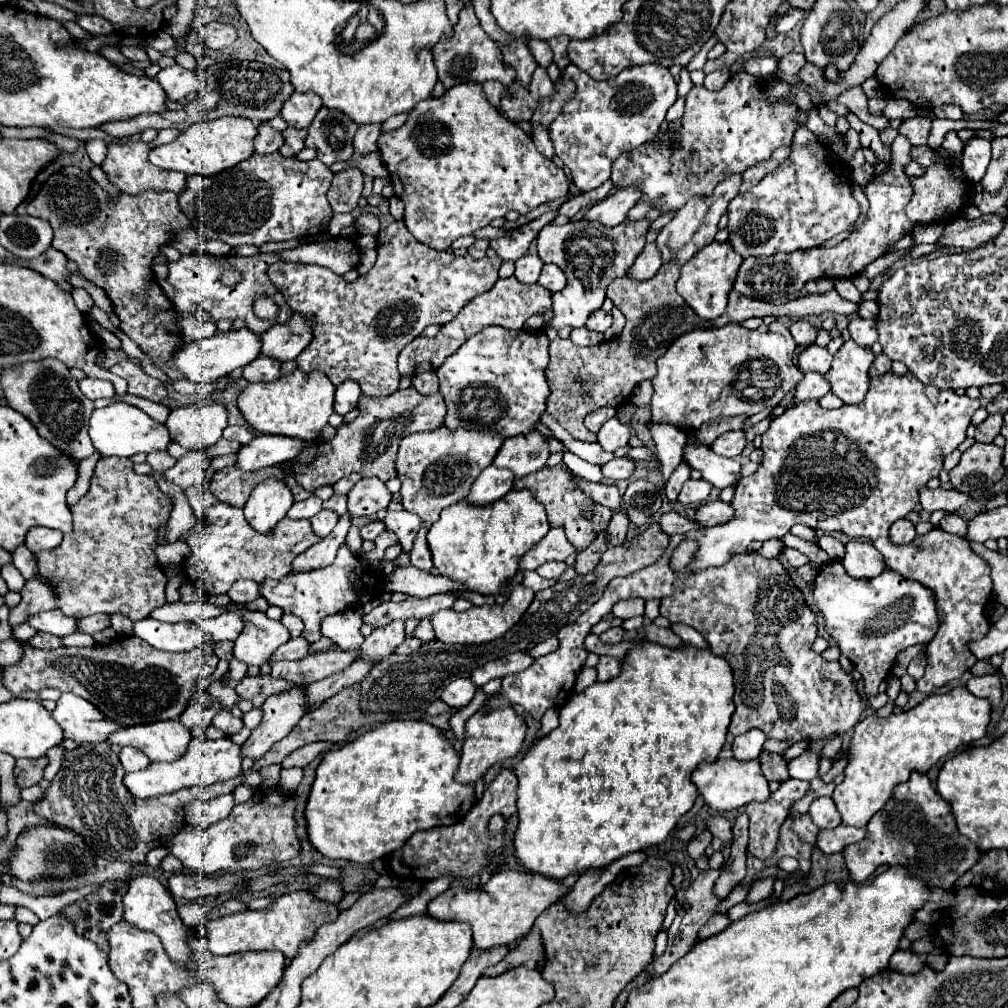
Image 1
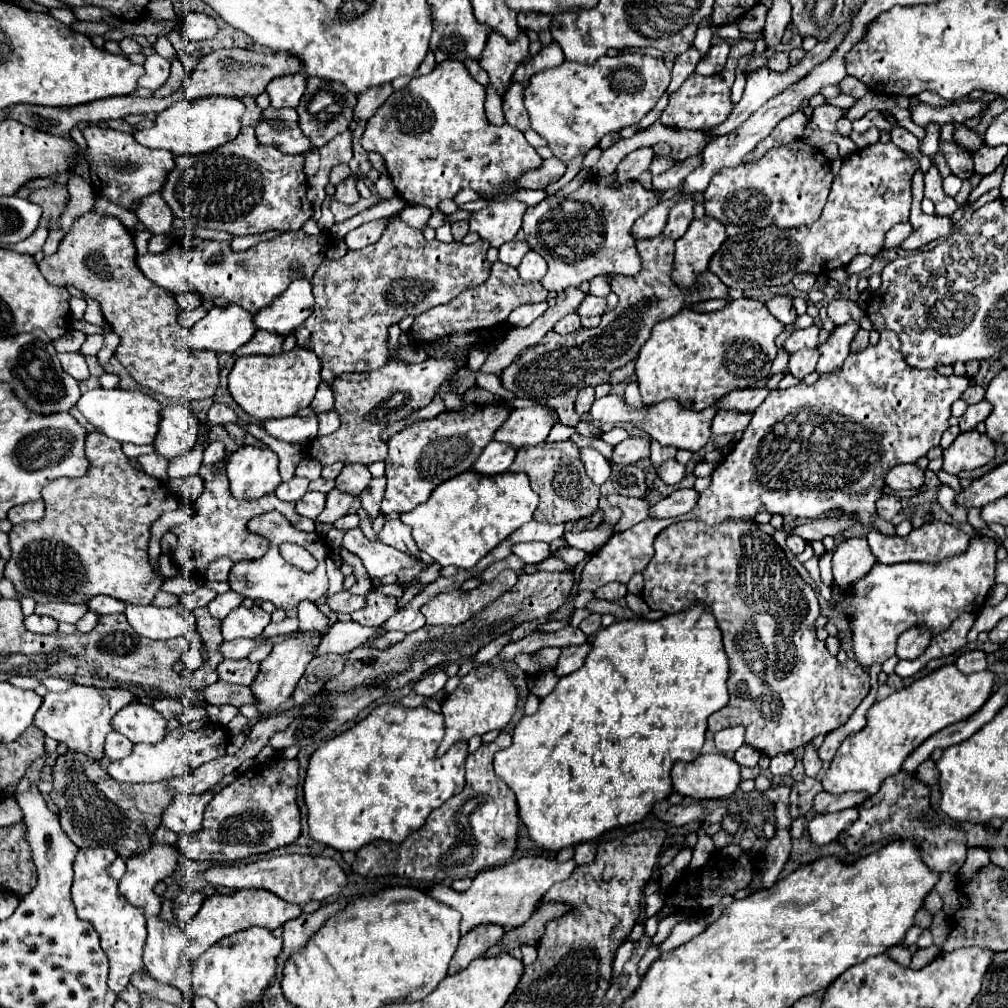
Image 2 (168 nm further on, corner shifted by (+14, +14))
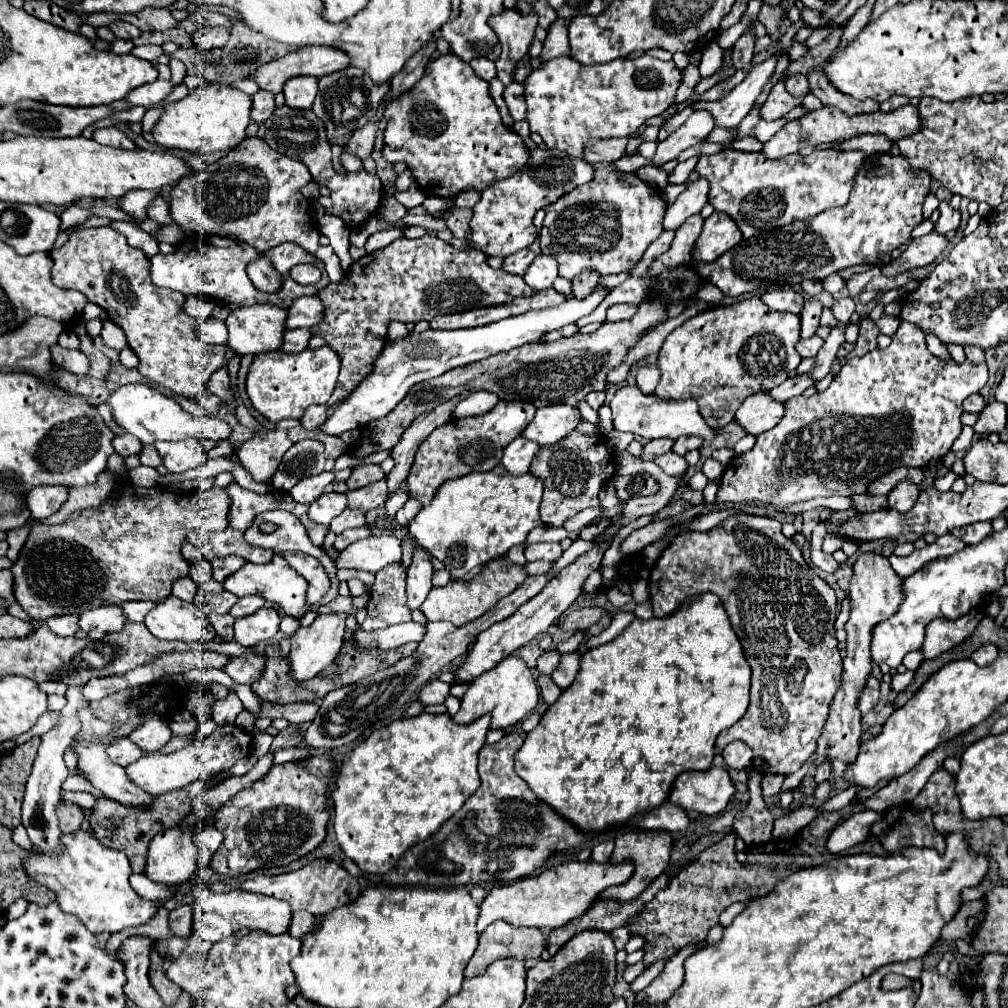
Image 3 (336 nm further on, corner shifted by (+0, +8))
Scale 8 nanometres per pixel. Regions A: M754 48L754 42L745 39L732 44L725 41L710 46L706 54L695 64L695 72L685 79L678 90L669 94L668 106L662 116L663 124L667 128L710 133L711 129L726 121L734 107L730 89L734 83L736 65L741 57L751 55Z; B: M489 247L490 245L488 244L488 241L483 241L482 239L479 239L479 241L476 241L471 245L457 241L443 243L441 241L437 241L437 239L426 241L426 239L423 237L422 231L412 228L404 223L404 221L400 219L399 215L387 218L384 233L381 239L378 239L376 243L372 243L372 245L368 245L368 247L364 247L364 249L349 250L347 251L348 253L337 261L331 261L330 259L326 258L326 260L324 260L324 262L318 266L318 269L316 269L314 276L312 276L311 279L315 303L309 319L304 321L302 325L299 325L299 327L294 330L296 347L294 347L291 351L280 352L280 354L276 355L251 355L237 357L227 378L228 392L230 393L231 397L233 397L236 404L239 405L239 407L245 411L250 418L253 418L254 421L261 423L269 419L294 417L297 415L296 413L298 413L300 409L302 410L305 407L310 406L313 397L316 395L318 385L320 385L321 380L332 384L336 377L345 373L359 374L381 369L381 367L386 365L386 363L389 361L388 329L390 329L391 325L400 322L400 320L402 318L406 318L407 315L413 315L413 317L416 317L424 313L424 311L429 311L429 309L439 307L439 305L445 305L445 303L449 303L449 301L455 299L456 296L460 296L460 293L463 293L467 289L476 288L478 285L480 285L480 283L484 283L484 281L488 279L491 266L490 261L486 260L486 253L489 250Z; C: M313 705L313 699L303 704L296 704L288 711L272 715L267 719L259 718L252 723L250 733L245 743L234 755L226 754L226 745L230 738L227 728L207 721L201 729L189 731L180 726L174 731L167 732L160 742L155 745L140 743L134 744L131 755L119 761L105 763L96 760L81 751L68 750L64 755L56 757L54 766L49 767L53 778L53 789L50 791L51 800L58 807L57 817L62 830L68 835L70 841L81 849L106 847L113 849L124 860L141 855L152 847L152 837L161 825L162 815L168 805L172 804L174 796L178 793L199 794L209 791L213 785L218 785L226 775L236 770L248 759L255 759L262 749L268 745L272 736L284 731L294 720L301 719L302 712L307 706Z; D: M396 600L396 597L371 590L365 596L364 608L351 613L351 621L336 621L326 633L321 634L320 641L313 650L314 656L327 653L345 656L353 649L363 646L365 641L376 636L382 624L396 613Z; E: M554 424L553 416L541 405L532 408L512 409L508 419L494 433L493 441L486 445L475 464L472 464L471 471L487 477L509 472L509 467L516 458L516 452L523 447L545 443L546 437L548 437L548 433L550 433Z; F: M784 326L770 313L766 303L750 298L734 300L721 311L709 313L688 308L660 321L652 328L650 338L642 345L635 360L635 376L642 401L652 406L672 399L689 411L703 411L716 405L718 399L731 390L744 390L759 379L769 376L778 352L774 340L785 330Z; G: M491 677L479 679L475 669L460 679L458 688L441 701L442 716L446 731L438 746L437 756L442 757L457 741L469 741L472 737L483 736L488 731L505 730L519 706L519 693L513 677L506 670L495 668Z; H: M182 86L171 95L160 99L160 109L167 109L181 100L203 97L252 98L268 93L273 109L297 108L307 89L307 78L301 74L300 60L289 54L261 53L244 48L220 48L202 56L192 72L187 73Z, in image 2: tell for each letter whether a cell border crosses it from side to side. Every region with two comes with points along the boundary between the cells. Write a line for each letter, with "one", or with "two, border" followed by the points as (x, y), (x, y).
A: two, border (731, 44), (725, 63), (717, 72), (708, 75), (694, 72)
B: two, border (296, 346), (310, 349), (314, 353), (320, 361), (319, 376), (321, 379)
C: two, border (225, 754), (208, 760), (182, 775), (144, 783), (119, 782), (106, 772), (106, 763)
D: two, border (351, 621), (354, 620), (359, 624), (378, 628)
E: two, border (493, 441), (505, 442), (517, 451)
F: one
G: one
H: two, border (300, 72), (276, 76), (265, 87), (265, 90)

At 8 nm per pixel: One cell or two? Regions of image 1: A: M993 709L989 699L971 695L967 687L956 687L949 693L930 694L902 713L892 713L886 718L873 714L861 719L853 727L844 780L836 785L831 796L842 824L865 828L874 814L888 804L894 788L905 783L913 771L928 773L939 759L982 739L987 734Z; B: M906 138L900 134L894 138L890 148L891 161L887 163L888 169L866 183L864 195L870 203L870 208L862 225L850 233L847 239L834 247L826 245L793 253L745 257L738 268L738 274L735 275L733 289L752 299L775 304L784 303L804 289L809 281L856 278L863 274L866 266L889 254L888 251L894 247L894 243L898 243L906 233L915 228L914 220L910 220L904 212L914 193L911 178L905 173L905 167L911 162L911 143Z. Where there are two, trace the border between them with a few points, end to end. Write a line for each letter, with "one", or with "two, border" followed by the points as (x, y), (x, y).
A: one
B: one

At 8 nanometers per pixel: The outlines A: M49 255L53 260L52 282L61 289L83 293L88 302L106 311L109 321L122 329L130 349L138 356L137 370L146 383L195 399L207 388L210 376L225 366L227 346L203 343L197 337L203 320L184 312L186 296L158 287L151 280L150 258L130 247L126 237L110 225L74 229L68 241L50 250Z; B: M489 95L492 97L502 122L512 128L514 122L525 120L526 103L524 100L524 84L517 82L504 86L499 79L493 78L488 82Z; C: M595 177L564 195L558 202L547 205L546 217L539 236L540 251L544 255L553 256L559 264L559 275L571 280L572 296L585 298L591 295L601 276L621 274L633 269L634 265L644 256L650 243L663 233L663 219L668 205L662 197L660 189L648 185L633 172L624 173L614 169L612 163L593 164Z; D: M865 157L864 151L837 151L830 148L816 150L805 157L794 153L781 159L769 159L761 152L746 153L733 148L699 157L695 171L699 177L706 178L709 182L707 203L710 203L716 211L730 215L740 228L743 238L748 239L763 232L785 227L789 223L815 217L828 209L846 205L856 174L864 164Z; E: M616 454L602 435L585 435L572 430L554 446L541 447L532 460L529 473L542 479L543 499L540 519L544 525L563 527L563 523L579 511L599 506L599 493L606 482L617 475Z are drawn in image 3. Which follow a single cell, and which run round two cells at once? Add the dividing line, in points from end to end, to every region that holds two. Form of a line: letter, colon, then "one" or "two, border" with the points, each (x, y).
A: one
B: two, border (505, 86), (501, 96), (514, 121)
C: two, border (600, 276), (594, 269), (584, 269), (571, 280)
D: one
E: one

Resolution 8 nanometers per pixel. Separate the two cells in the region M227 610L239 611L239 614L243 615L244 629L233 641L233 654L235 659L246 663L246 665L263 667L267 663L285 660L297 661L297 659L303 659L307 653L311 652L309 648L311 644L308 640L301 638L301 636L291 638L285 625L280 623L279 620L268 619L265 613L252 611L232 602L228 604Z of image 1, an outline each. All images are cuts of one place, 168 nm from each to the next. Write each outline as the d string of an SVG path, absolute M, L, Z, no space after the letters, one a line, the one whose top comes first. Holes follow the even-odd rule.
M230 602L227 610L239 611L243 615L244 629L233 641L235 659L246 665L263 667L268 663L271 652L290 640L290 632L279 620L268 619L266 614L252 611Z
M299 637L286 640L281 647L275 648L271 652L268 663L281 662L281 661L297 661L297 659L303 659L307 653L310 653L310 642L306 639Z

